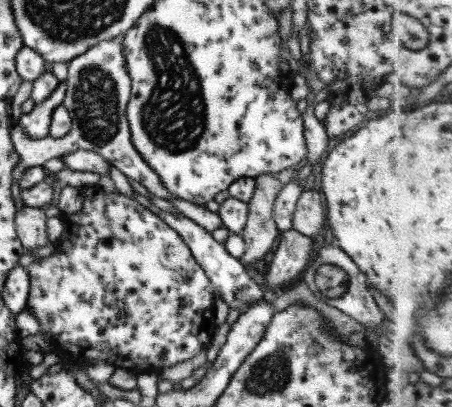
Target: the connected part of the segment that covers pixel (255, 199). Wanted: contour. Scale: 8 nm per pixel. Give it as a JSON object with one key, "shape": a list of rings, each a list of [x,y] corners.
{"shape":[[[259,174],[254,178],[254,182],[255,189],[246,203],[247,222],[239,235],[245,243],[245,252],[238,260],[246,268],[250,263],[263,258],[279,233],[277,225],[273,222],[272,209],[283,186],[282,182],[276,179],[274,174]]]}

